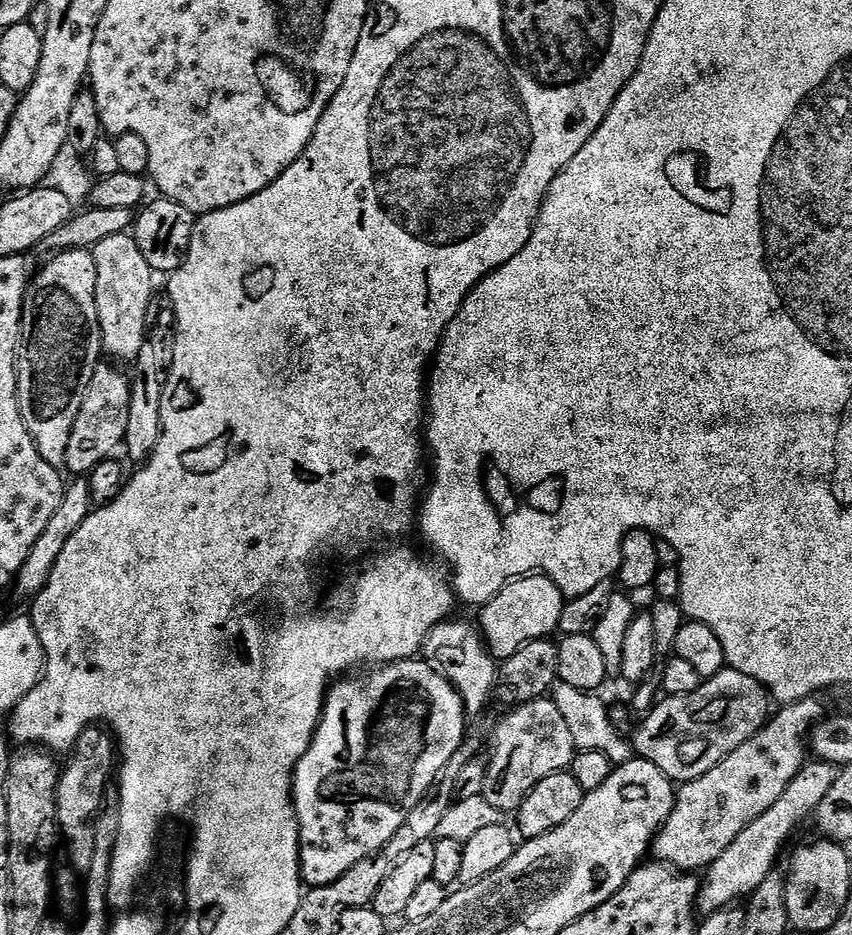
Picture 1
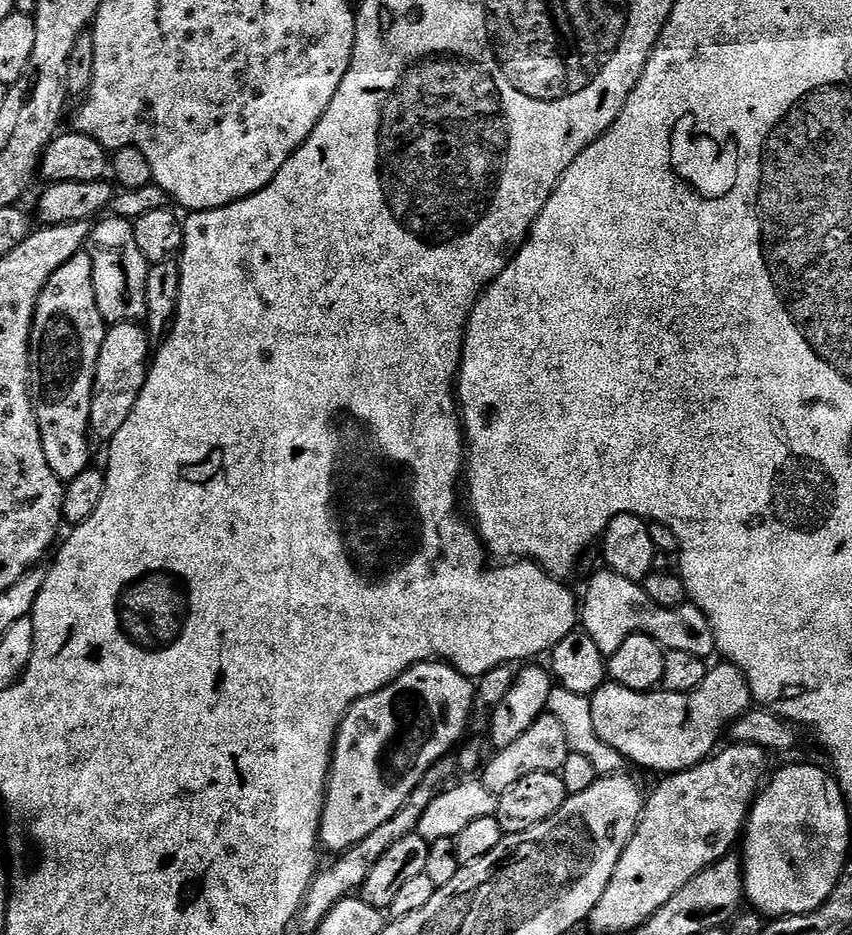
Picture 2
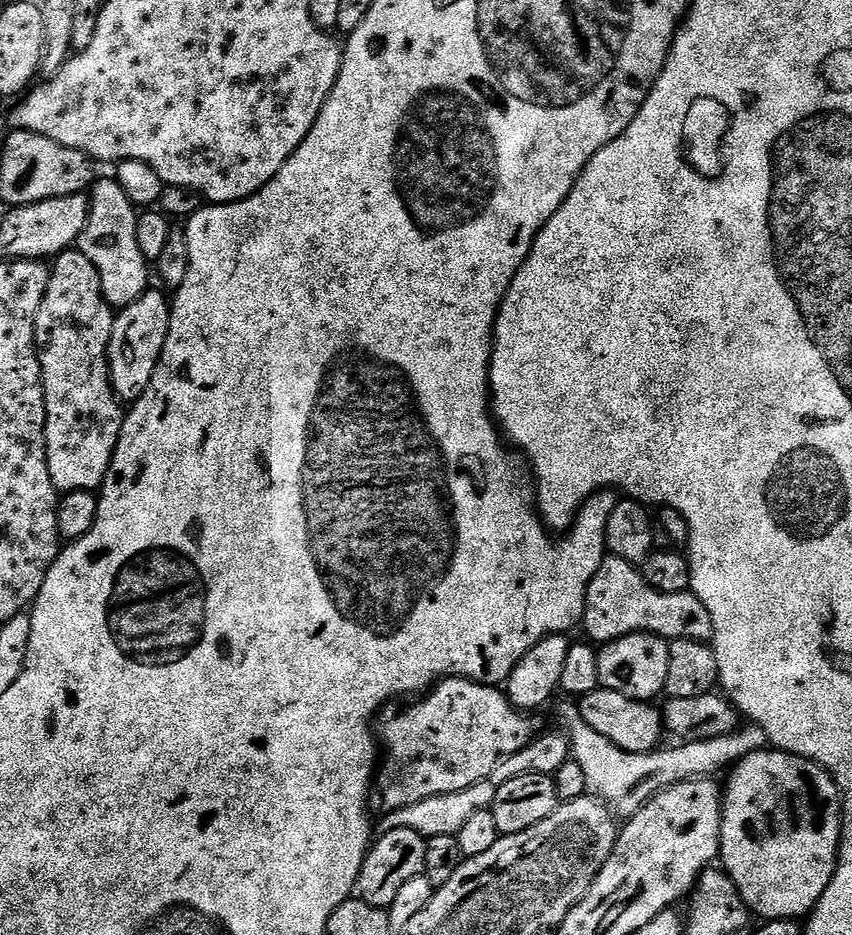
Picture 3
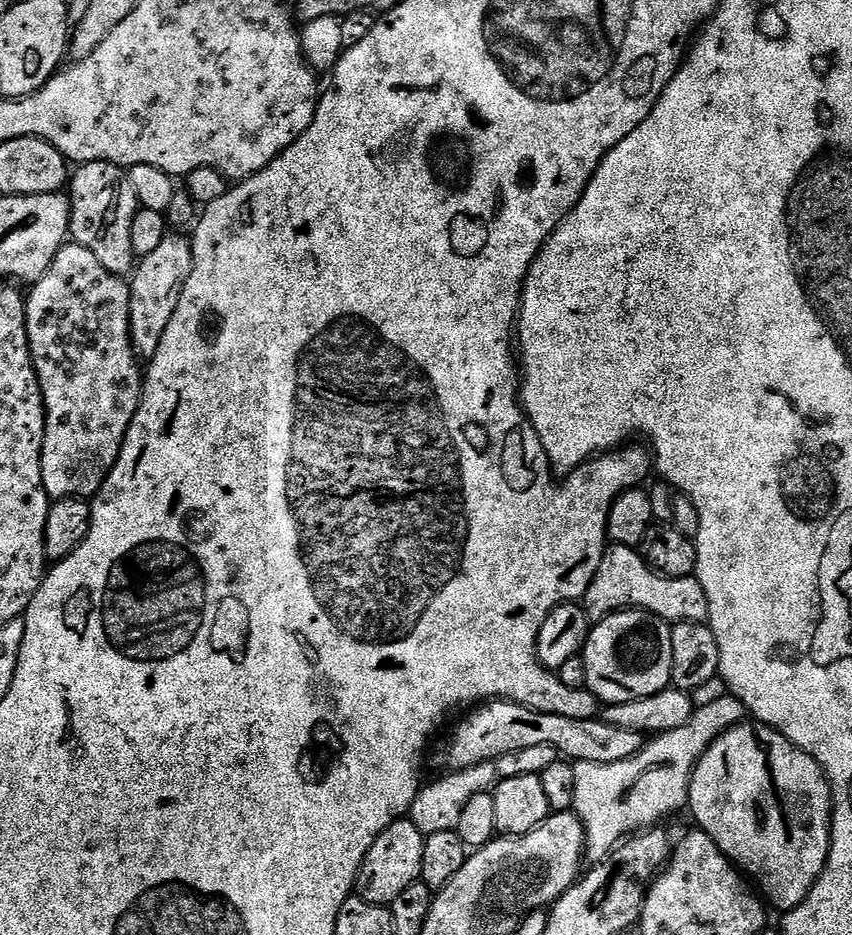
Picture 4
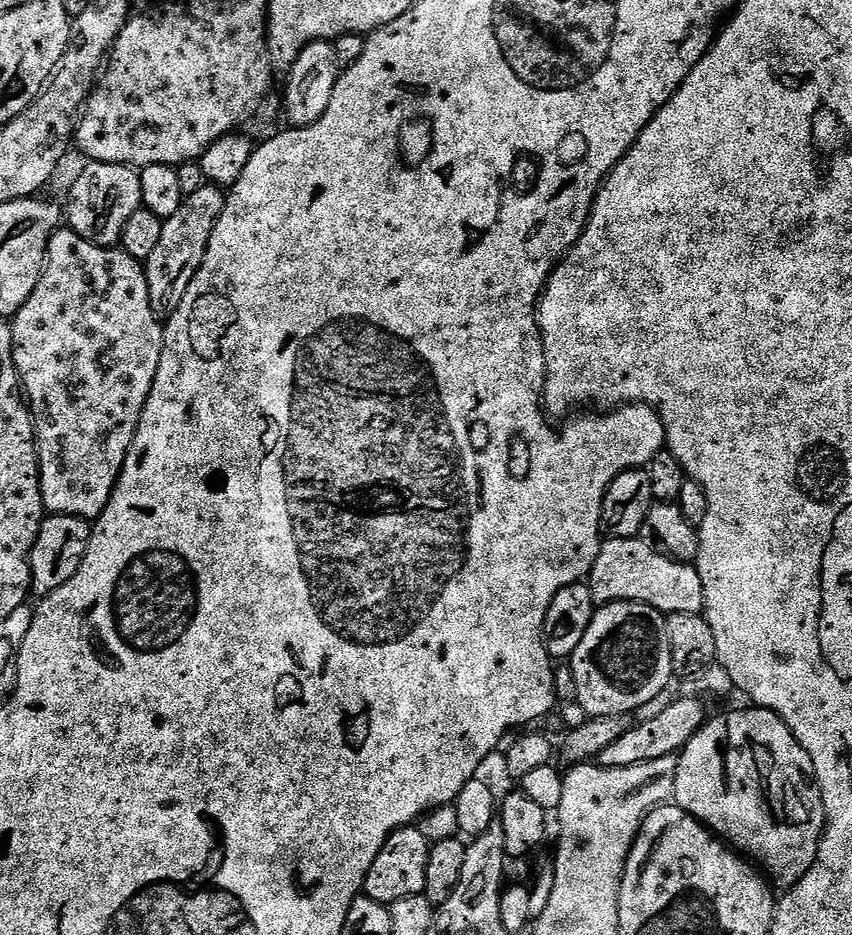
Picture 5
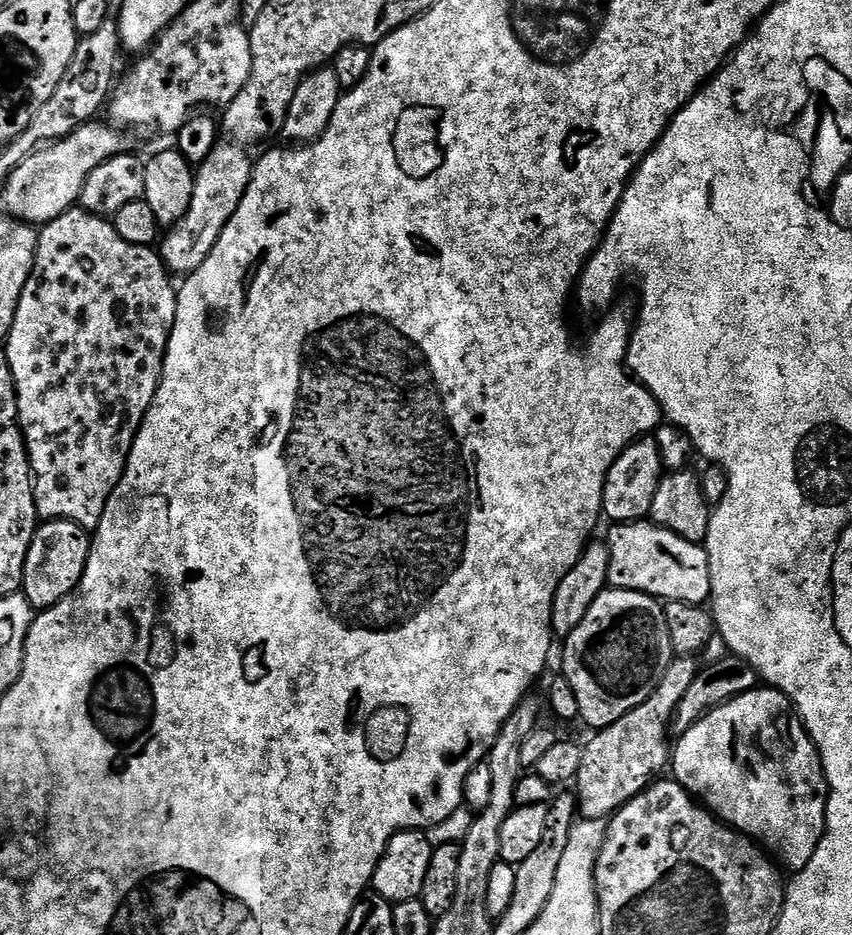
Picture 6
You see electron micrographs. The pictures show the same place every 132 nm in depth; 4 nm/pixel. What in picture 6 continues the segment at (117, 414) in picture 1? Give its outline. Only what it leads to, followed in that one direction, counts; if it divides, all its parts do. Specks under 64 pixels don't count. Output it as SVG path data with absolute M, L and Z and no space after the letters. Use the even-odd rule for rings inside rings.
M217 143L206 162L195 169L194 194L190 198L188 212L167 229L166 235L158 244L160 259L164 261L164 267L169 273L186 278L196 272L198 266L206 262L210 250L214 250L222 230L226 230L226 222L234 218L234 210L238 210L238 202L242 202L242 194L246 194L246 186L252 177L254 160L244 152L247 151L241 145Z

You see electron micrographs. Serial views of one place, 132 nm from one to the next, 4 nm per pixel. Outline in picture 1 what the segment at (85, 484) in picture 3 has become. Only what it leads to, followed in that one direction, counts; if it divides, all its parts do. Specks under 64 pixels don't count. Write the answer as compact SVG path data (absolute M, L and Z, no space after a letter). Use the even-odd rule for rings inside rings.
M82 248L60 250L53 260L44 264L44 269L33 275L26 294L20 323L20 346L16 350L16 385L18 386L18 406L22 410L22 422L38 446L38 454L60 470L66 462L66 445L74 430L74 418L82 410L82 398L94 370L102 362L100 343L100 323L96 309L96 271L91 251Z

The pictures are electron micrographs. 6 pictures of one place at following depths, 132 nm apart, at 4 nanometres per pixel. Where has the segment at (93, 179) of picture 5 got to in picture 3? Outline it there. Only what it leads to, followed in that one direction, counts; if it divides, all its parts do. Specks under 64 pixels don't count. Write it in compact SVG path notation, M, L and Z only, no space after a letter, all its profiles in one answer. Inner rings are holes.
M115 178L97 179L90 192L86 226L80 231L78 251L94 262L102 282L102 294L113 309L130 306L143 292L149 291L150 264L138 250L137 205L130 202L126 190Z

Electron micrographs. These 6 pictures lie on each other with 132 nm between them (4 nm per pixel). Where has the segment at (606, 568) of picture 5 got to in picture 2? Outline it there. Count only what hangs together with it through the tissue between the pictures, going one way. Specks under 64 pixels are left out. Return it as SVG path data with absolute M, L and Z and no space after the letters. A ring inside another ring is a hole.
M607 570L596 572L589 578L588 589L585 590L584 596L582 592L582 603L578 608L578 620L582 625L582 631L590 638L594 638L594 642L598 645L598 650L602 650L605 658L612 656L621 648L622 642L626 642L626 638L631 636L654 638L654 642L658 642L661 648L669 652L694 654L705 658L711 657L710 654L713 655L716 652L714 630L701 608L696 607L691 602L680 604L677 608L658 606L658 602L654 602L650 598L650 594L646 594L643 583L630 578L622 578L622 574L614 574Z

